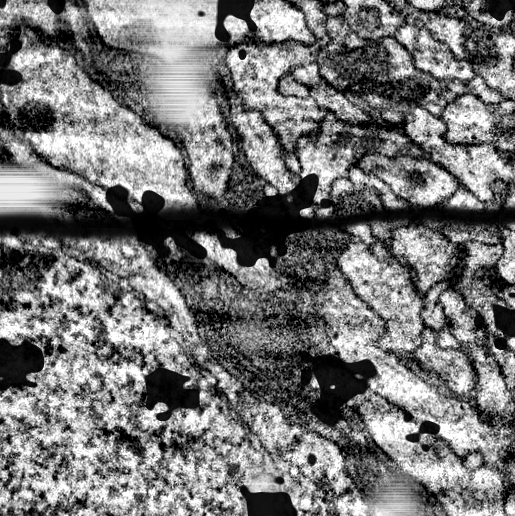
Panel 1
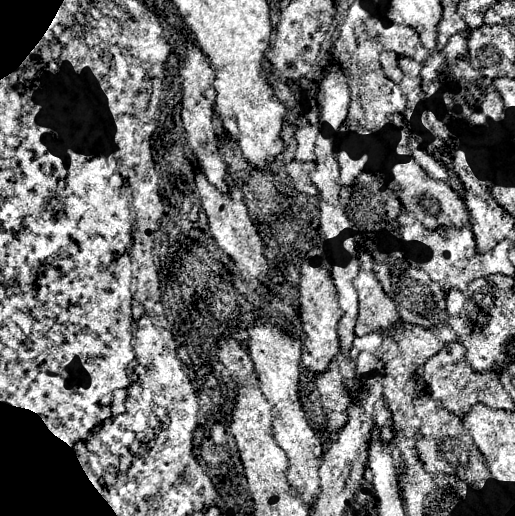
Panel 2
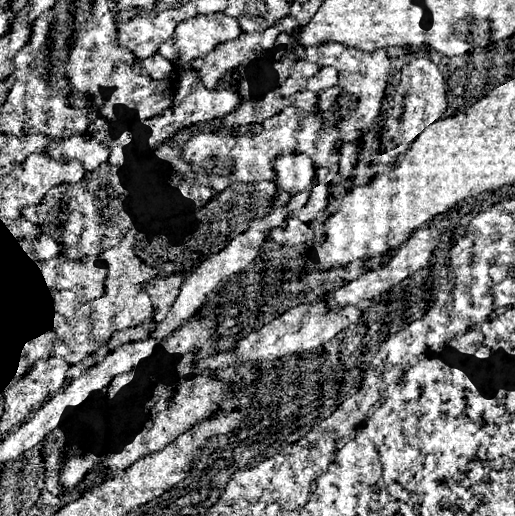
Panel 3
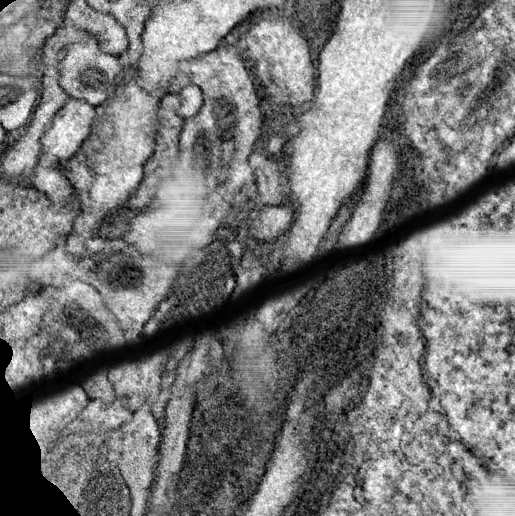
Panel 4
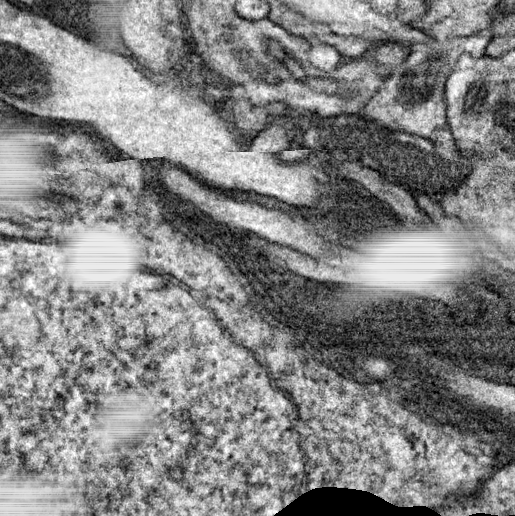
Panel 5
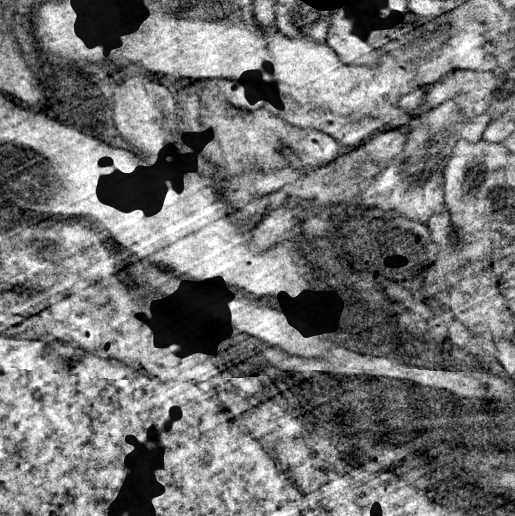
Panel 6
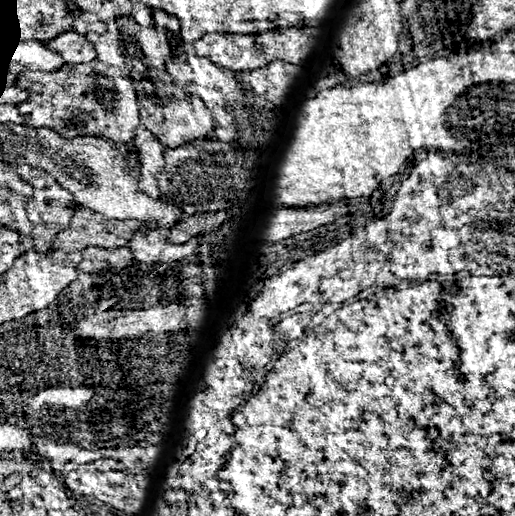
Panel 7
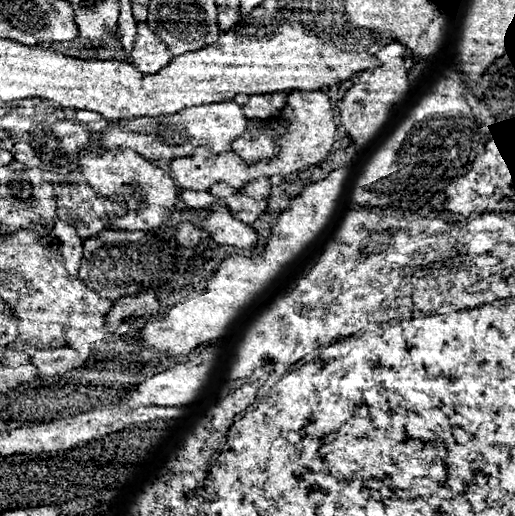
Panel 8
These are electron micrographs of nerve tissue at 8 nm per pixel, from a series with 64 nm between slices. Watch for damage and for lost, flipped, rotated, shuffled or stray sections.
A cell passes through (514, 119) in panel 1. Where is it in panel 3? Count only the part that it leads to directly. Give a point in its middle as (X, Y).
(72, 72)

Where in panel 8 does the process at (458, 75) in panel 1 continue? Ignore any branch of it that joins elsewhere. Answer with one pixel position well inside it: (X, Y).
(150, 54)

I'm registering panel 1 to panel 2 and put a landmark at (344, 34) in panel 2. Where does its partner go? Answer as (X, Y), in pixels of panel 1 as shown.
(240, 94)

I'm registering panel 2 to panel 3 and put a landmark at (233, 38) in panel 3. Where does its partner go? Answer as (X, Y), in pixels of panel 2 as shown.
(490, 90)

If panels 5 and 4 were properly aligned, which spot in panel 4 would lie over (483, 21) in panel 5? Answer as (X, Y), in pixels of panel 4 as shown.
(18, 255)

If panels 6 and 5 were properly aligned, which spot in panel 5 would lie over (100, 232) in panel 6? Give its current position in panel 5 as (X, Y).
(101, 139)

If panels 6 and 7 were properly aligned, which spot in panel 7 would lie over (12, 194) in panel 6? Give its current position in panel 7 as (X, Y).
(503, 131)

